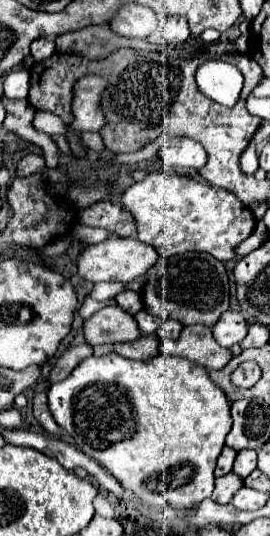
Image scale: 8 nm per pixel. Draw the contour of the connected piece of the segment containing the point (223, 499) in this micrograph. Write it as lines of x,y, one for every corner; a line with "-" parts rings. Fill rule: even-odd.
230,471
228,475
224,475
224,477
218,477
218,479
216,479
216,489
214,489
214,493
212,493
212,501
214,501
214,503
220,503
220,505
230,503
232,497
234,497
234,493
236,493
242,485
244,485
244,481
242,481
238,475
234,475
232,471

